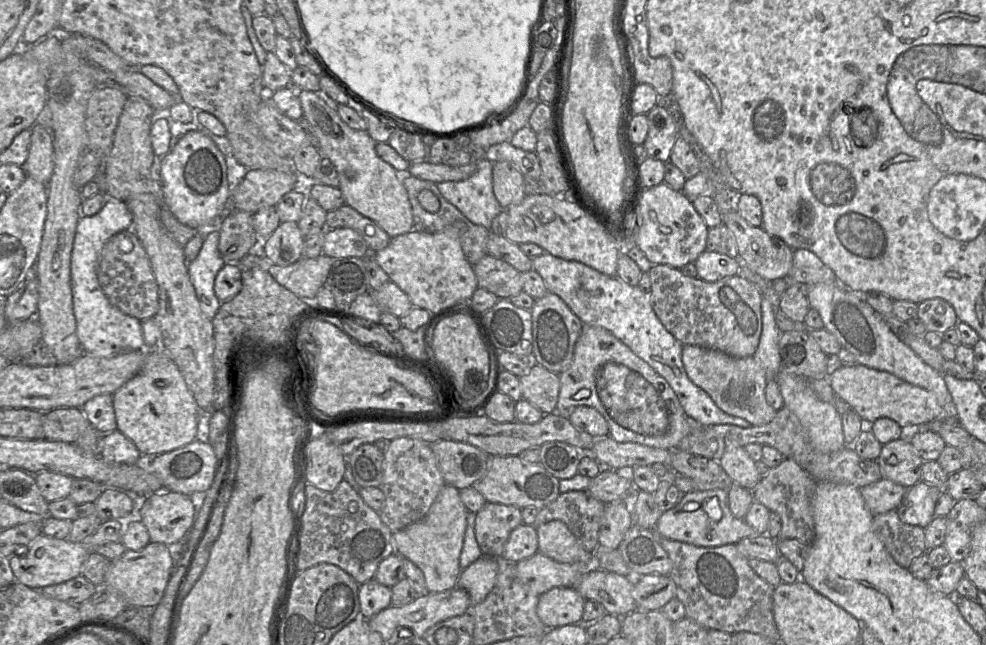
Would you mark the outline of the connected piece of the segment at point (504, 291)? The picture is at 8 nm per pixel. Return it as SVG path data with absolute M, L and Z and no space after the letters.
M486 254L475 265L478 287L495 294L499 299L510 299L522 289L521 273L509 263Z

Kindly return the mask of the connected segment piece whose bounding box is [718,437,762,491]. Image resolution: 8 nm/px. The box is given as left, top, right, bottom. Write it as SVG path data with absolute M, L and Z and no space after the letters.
M727 437L725 438L725 452L718 462L734 484L750 491L762 478L755 461L748 455L745 448Z

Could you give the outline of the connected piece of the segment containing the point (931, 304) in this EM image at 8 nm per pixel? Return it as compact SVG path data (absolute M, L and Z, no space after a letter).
M941 298L928 299L918 304L918 318L924 323L927 331L941 335L959 323L954 308Z

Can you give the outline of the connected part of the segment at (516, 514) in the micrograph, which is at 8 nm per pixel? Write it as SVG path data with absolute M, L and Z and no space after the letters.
M487 502L475 518L475 536L483 556L501 559L511 532L522 523L519 507Z

